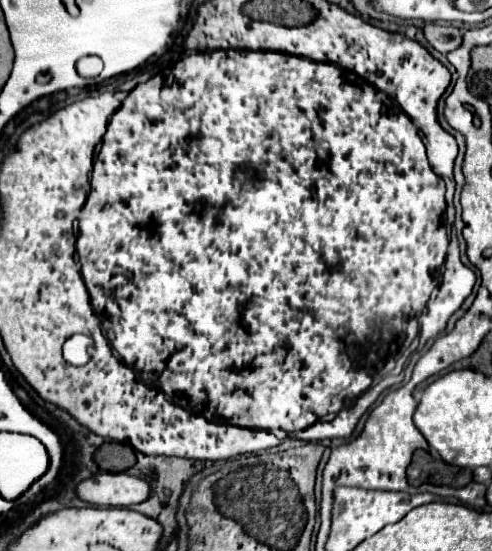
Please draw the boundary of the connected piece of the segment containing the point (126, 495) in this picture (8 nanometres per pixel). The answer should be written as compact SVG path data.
M97 473L75 487L75 495L93 505L127 507L149 497L149 485L125 473Z

